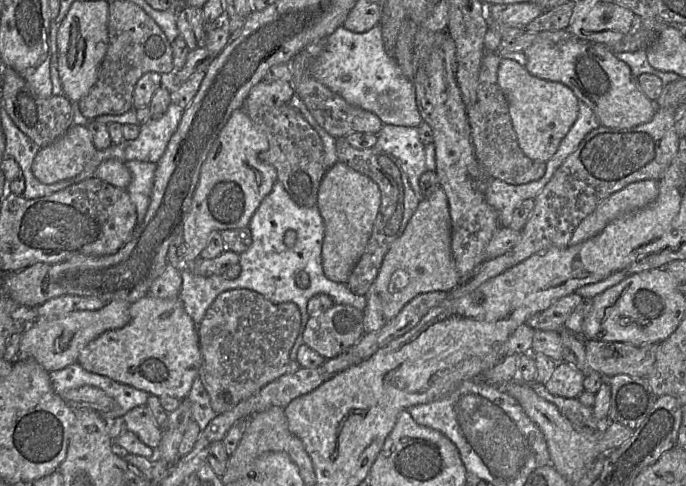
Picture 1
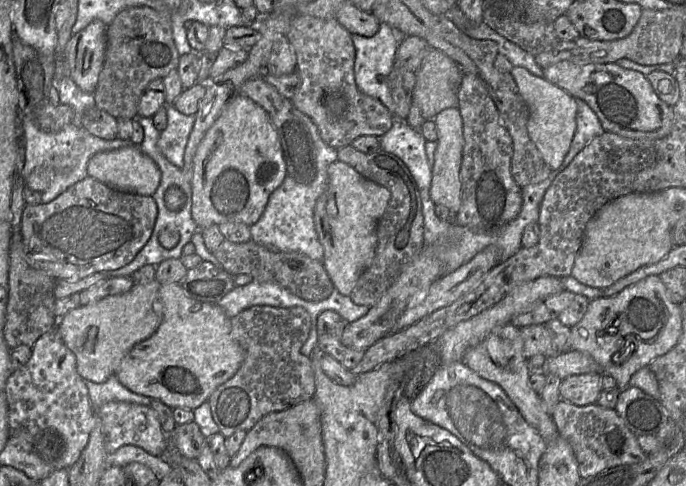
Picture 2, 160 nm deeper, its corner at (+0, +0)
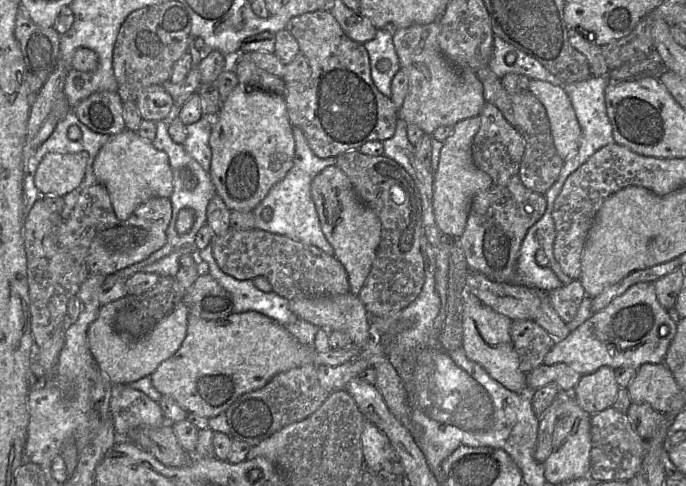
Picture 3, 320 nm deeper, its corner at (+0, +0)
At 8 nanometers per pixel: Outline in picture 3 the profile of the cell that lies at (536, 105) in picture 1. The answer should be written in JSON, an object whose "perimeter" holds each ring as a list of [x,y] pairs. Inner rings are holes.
{"perimeter":[[[530,79],[528,90],[545,107],[554,146],[565,161],[577,151],[582,131],[564,86]]]}

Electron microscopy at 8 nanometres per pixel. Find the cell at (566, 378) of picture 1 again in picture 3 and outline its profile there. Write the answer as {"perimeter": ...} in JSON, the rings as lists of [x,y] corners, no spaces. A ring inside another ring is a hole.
{"perimeter":[[[604,366],[591,374],[582,375],[571,395],[583,410],[592,415],[612,407],[619,389],[615,370]]]}

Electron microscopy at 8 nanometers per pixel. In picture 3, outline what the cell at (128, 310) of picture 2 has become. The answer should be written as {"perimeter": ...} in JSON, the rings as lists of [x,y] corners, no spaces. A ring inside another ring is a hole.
{"perimeter":[[[124,297],[101,305],[97,318],[87,330],[87,343],[98,368],[112,384],[130,384],[150,376],[161,362],[170,358],[181,346],[187,334],[188,308],[183,302],[160,320],[149,332],[137,339],[128,339],[114,329],[116,313],[126,304]]]}

